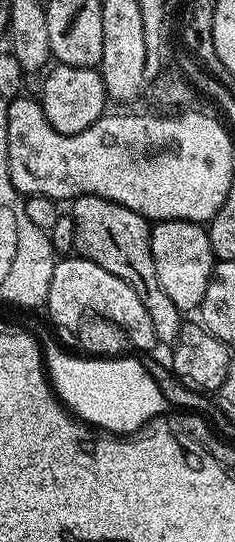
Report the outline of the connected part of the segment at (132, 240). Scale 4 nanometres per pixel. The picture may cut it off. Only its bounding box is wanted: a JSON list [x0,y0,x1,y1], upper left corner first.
[71,194,183,343]

